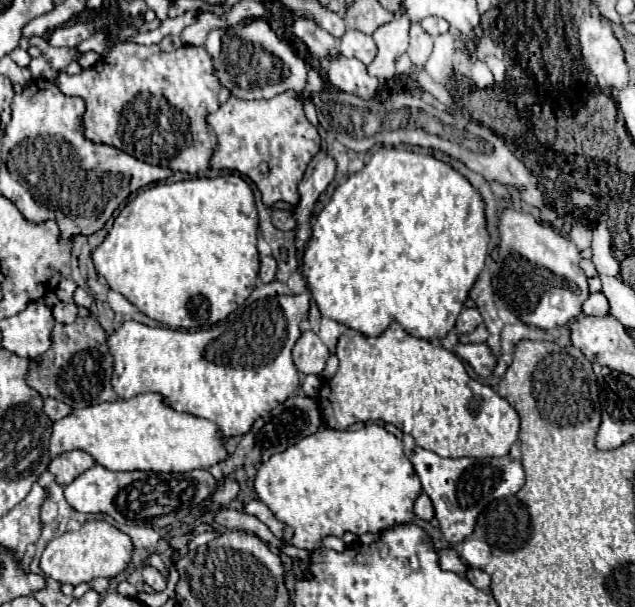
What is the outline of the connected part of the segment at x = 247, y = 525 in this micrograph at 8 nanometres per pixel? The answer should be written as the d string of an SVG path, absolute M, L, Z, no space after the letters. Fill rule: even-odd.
M217 511L215 521L225 529L255 533L269 547L279 547L281 545L281 541L273 533L269 533L269 529L261 521L257 521L257 517L253 517L253 515L247 515L247 513L241 513L241 511Z

